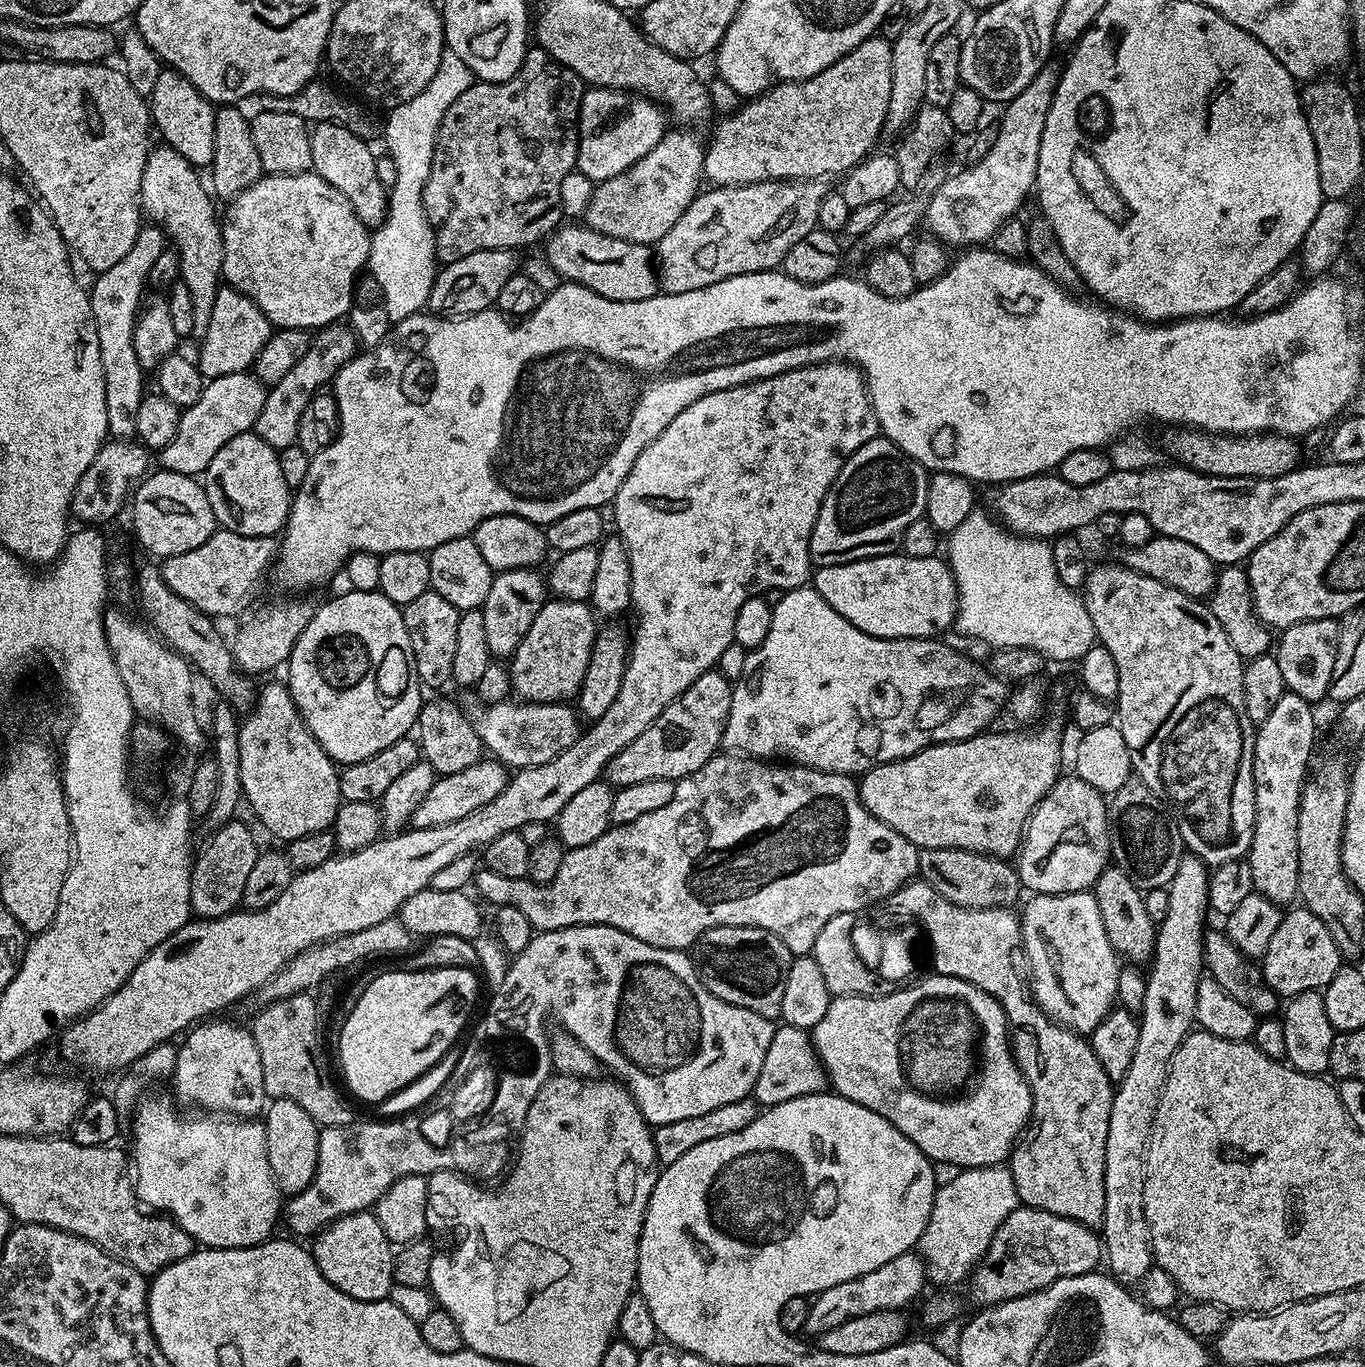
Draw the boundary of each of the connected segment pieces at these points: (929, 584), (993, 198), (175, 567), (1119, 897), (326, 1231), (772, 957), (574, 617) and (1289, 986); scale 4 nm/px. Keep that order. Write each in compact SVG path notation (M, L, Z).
M893 554L816 568L814 587L822 598L826 598L826 602L830 602L830 606L834 606L834 610L838 610L838 614L842 614L842 618L858 626L858 630L878 638L936 638L944 634L940 632L951 629L956 619L956 584L947 559L939 555L910 558Z
M1041 67L1030 86L1003 105L993 149L981 161L949 175L940 183L939 190L927 197L928 209L922 220L941 244L960 248L956 250L987 245L998 226L1013 219L1024 199L1033 195L1042 130L1046 130L1046 114L1050 114L1057 79L1057 69Z
M218 530L198 550L186 550L186 554L174 554L163 557L159 565L160 574L165 580L166 586L182 598L190 606L203 612L211 618L218 616L236 616L239 612L244 612L252 604L252 599L260 592L260 579L264 576L264 571L273 567L278 555L278 544L271 536L243 536Z
M1109 866L1102 870L1102 874L1094 885L1094 895L1098 902L1098 910L1102 910L1102 926L1106 926L1106 938L1110 938L1110 946L1129 965L1144 966L1151 961L1156 949L1157 921L1146 914L1144 892L1126 878L1120 868Z
M371 1211L355 1212L342 1217L341 1220L334 1221L327 1228L321 1228L315 1239L311 1241L310 1251L312 1257L316 1259L318 1270L322 1270L326 1282L338 1286L338 1290L350 1294L350 1298L359 1300L388 1299L388 1291L392 1289L394 1283L392 1279L394 1246L386 1238L386 1234L382 1234L382 1226L378 1226L378 1218Z
M722 926L702 933L694 945L694 963L700 981L722 1002L754 1010L775 1021L782 1010L782 993L793 962L792 952L770 930Z
M549 599L538 610L530 630L526 630L522 646L510 657L512 692L520 695L517 697L521 701L534 704L571 701L571 696L573 699L580 691L597 631L597 617L585 601Z
M1303 906L1289 907L1281 915L1278 930L1274 930L1274 938L1270 938L1270 946L1264 951L1262 957L1264 982L1271 986L1276 995L1281 998L1291 998L1303 992L1323 990L1341 967L1342 957L1334 938L1330 938L1330 930L1322 926L1322 918L1318 918L1311 910Z

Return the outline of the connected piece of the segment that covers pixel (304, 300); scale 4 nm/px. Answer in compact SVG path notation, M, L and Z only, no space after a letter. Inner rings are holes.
M309 170L298 174L282 174L273 176L271 174L261 175L260 179L254 181L246 190L242 190L237 196L232 197L227 205L228 213L222 216L222 231L224 233L224 257L222 258L222 280L227 287L237 288L242 294L246 294L266 314L266 318L277 329L281 328L303 328L305 330L319 330L327 328L345 319L344 315L354 308L354 293L358 277L365 271L368 263L368 251L370 250L370 229L354 214L350 202L342 198L330 182L326 182L315 172Z

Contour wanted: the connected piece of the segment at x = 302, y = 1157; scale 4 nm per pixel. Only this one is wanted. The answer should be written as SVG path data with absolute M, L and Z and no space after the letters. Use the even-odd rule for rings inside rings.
M272 1100L263 1113L262 1123L266 1130L266 1154L270 1158L274 1182L285 1197L296 1196L306 1190L306 1186L310 1186L316 1173L321 1125L310 1118L310 1114L306 1114L298 1102L289 1100Z

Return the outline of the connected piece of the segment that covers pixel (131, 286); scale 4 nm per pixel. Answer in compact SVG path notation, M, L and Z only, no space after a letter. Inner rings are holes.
M149 223L141 227L128 253L115 266L110 266L110 270L99 273L92 288L90 284L88 301L94 314L94 330L98 330L98 350L106 382L106 422L109 433L116 438L136 435L138 406L142 406L142 398L146 395L146 373L138 362L138 354L134 352L136 317L145 299L144 288L149 287L148 272L165 249L164 229L158 224Z

